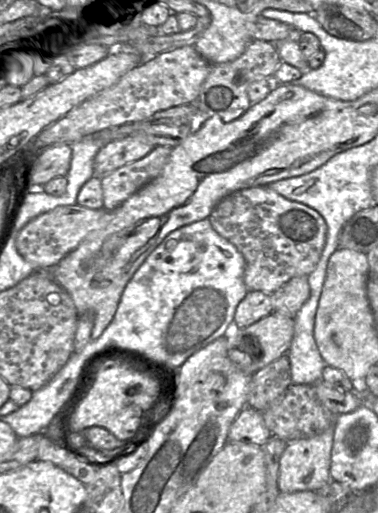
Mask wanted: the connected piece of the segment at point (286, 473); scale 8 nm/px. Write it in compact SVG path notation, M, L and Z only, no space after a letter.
M334 427L313 437L301 438L287 443L280 458L278 488L281 493L318 491L332 479L330 476L331 452Z

